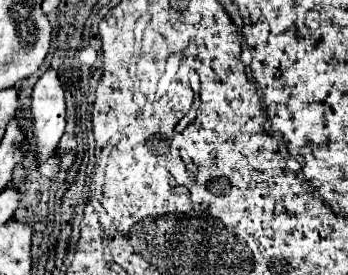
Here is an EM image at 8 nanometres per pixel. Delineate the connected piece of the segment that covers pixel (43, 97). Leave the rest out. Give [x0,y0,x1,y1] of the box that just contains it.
[32,69,64,167]

